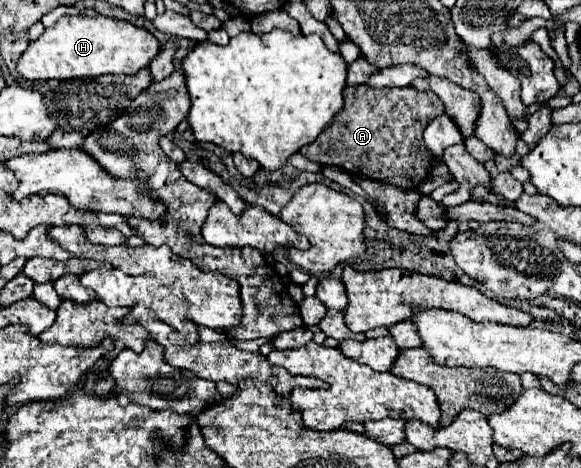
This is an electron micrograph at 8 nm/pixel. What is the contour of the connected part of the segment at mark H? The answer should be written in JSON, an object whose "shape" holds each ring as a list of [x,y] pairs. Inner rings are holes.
{"shape":[[[63,16],[53,28],[29,44],[19,56],[17,72],[27,80],[69,80],[69,78],[93,78],[101,74],[135,74],[145,68],[159,52],[157,38],[127,20],[115,20],[107,16]]]}

